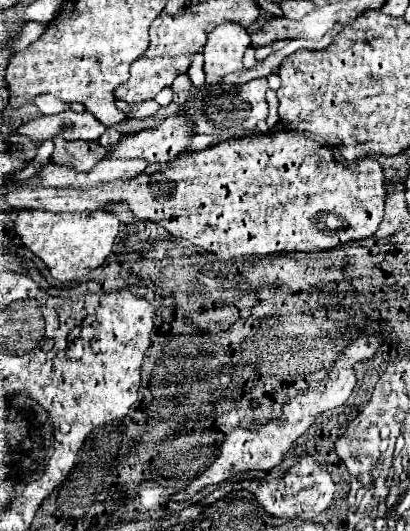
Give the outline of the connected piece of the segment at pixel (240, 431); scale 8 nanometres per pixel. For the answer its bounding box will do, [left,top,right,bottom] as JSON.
[171,336,383,502]

